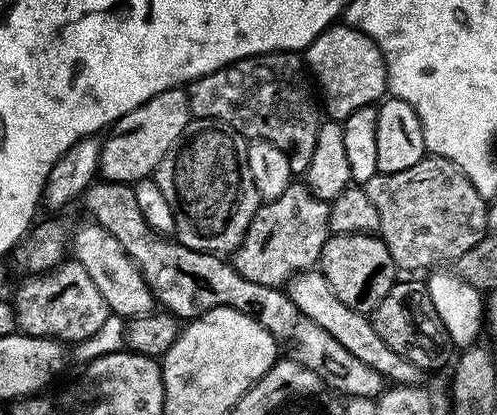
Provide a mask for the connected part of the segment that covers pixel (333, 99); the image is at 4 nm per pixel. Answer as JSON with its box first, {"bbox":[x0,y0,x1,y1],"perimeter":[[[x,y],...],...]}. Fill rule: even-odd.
{"bbox":[305,23,388,122],"perimeter":[[[344,23],[334,24],[319,34],[305,50],[305,61],[319,79],[323,109],[330,120],[344,122],[362,107],[380,102],[388,90],[385,60],[377,44]]]}

